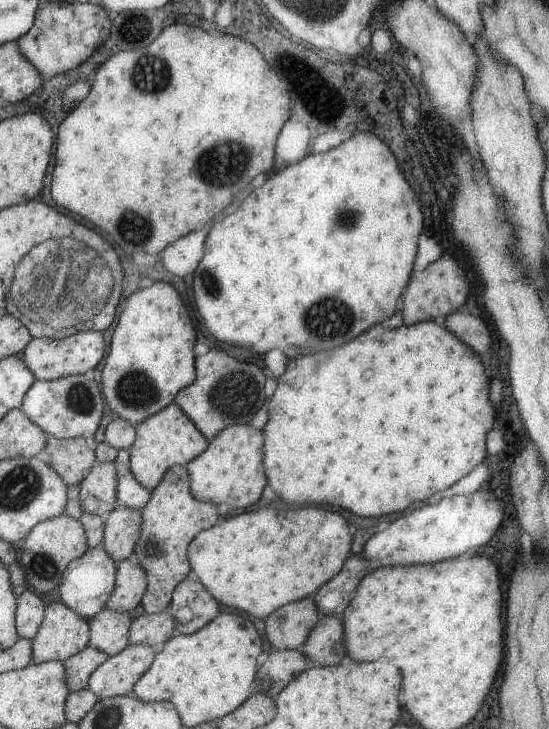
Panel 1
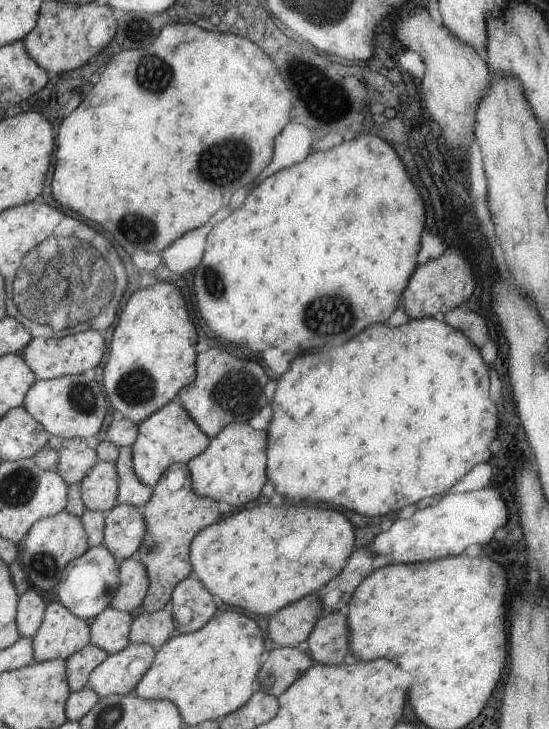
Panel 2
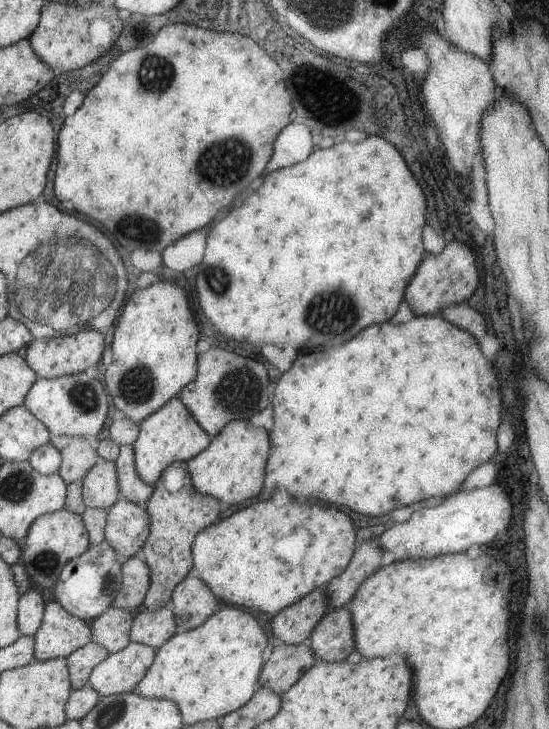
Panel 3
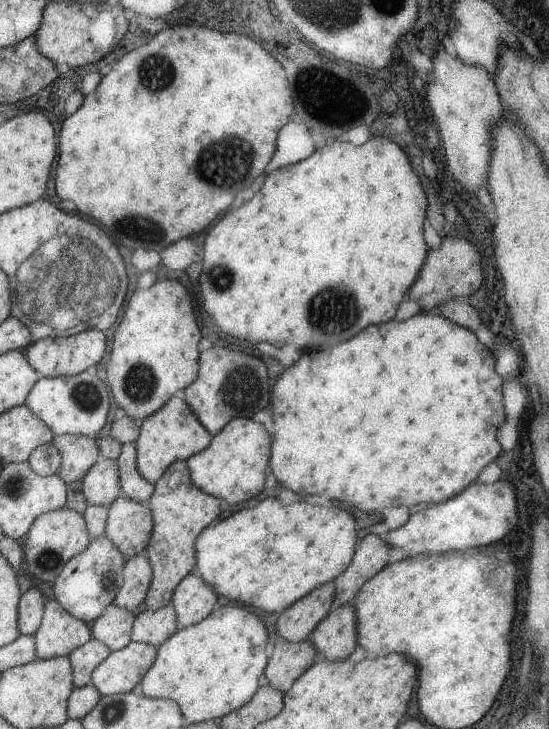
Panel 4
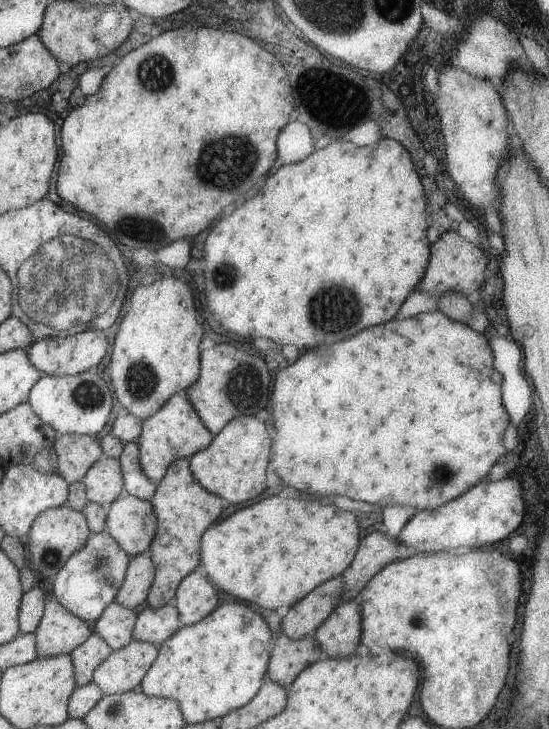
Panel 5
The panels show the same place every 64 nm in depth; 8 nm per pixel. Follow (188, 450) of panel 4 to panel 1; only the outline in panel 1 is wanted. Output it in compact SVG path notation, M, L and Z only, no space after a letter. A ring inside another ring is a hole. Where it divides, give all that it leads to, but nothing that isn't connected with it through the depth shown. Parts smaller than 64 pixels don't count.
M174 403L159 410L156 414L145 418L135 426L135 440L129 449L129 469L131 475L141 486L154 490L155 486L163 479L163 474L171 466L184 466L208 446L205 436L195 428L193 422L181 412L181 408Z

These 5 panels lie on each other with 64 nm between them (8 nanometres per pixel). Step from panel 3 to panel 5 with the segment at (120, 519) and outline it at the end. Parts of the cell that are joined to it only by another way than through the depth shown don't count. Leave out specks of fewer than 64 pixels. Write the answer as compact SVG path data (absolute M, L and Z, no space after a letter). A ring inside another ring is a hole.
M124 493L106 509L105 532L119 548L130 558L148 554L157 528L150 500L139 500Z

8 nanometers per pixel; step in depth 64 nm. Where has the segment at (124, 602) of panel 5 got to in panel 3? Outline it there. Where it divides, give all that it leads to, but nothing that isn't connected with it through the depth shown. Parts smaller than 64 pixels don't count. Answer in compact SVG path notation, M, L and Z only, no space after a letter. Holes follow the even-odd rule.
M139 554L122 560L120 565L121 588L110 605L131 612L143 602L150 583L150 572Z

